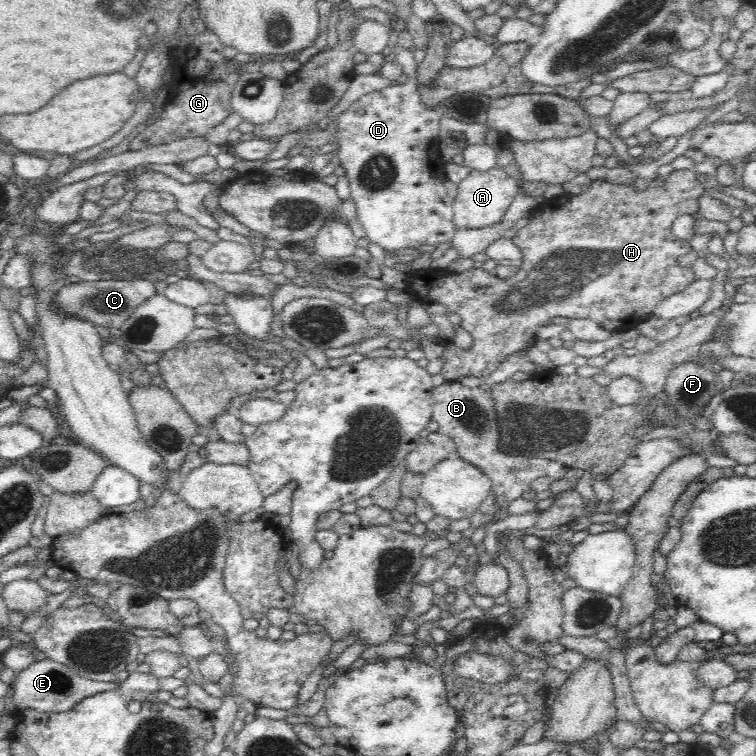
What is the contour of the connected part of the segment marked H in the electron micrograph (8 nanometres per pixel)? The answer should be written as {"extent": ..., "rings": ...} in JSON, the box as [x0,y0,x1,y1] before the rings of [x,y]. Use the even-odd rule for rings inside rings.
{"extent":[407,168,705,381],"rings":[[[693,168],[673,171],[664,178],[649,181],[644,190],[630,185],[612,184],[606,179],[592,181],[590,190],[574,196],[563,194],[546,200],[530,215],[530,224],[514,236],[514,244],[523,254],[521,269],[510,280],[502,280],[494,273],[473,267],[462,273],[438,272],[434,268],[416,272],[408,278],[407,290],[413,297],[436,300],[461,318],[461,328],[474,340],[470,350],[462,351],[454,343],[447,343],[443,353],[446,363],[441,375],[446,381],[474,376],[484,381],[515,352],[526,350],[536,342],[536,331],[546,326],[550,318],[563,316],[590,319],[613,332],[636,328],[650,315],[659,302],[678,294],[694,282],[693,270],[680,267],[676,260],[692,250],[690,243],[680,241],[672,232],[674,220],[683,214],[698,212],[698,198],[705,187],[696,179]]]}

